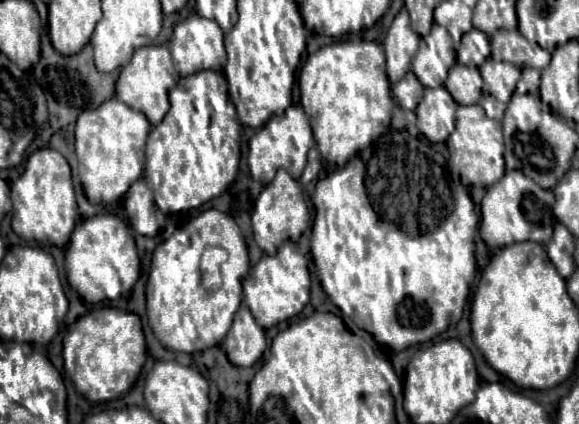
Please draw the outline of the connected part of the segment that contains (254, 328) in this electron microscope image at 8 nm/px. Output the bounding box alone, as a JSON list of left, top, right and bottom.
[221,303,267,367]

